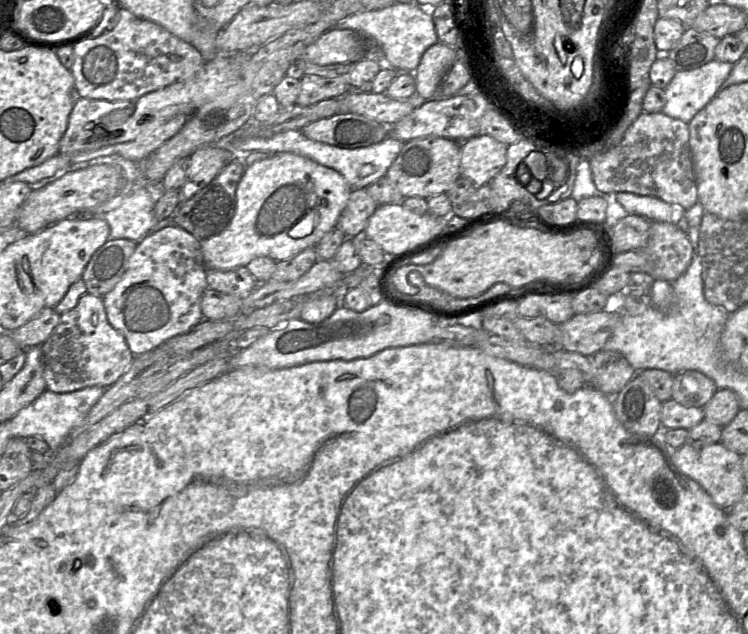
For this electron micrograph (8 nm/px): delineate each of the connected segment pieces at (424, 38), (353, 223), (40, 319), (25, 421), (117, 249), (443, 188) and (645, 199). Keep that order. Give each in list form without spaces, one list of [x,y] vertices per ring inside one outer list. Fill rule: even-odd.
[[[396,2],[383,9],[352,14],[337,22],[334,27],[351,29],[363,37],[374,39],[382,50],[381,61],[384,66],[392,67],[398,72],[414,73],[424,52],[439,42],[432,9],[420,7],[416,2]]]
[[[365,188],[352,191],[335,228],[342,231],[347,238],[364,235],[367,221],[378,206]]]
[[[45,308],[23,326],[8,333],[23,350],[27,350],[44,343],[57,327],[60,317],[54,308]]]
[[[92,386],[65,393],[44,391],[32,403],[10,419],[12,438],[39,437],[49,445],[50,451],[57,452],[64,446],[70,432],[85,420],[92,407],[103,396],[105,389]]]
[[[109,239],[98,248],[82,274],[87,292],[103,298],[121,280],[137,242]]]
[[[420,137],[404,143],[385,177],[398,189],[402,198],[429,199],[446,193],[461,176],[460,143],[444,137]]]
[[[618,192],[615,194],[615,198],[629,215],[640,215],[649,221],[677,225],[684,217],[686,211],[678,204],[670,204],[652,196]]]

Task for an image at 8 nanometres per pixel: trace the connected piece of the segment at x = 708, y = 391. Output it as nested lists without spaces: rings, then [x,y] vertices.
[[[683,371],[674,375],[672,399],[684,406],[703,408],[718,387],[712,379],[699,371]]]

